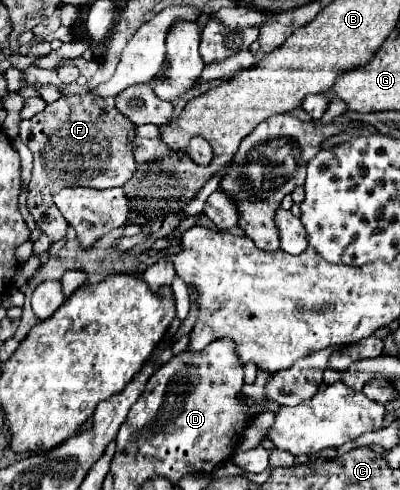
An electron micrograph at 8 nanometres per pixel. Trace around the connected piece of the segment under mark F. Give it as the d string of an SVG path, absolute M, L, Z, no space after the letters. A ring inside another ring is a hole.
M94 91L82 95L60 97L54 103L20 123L20 139L34 155L34 171L28 189L28 211L32 213L36 225L48 235L50 243L66 237L66 219L58 213L52 203L52 195L64 185L86 185L96 189L122 187L134 173L134 125L126 121L114 107ZM102 151L102 153L100 153Z

